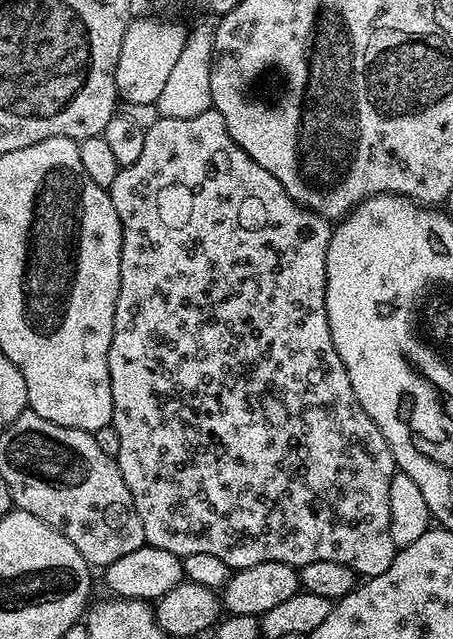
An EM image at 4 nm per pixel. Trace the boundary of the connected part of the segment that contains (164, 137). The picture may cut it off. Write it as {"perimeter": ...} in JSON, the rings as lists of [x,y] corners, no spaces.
{"perimeter":[[[209,109],[206,113],[198,113],[198,117],[156,117],[146,127],[146,142],[142,153],[134,165],[126,165],[120,169],[118,177],[114,177],[114,185],[110,189],[114,213],[118,213],[118,221],[122,225],[122,253],[120,254],[120,292],[114,309],[114,333],[110,341],[108,364],[110,365],[110,393],[112,394],[111,426],[118,433],[118,453],[114,457],[120,466],[122,481],[130,489],[130,497],[136,506],[138,517],[142,521],[144,542],[149,547],[170,549],[170,553],[181,557],[190,553],[210,553],[220,560],[226,561],[230,569],[262,565],[262,561],[282,561],[297,569],[312,561],[338,561],[349,566],[360,577],[371,577],[386,573],[394,561],[398,548],[388,532],[390,525],[390,481],[398,468],[390,453],[390,445],[386,445],[386,437],[370,421],[366,409],[358,405],[358,397],[354,397],[354,389],[350,385],[350,377],[346,373],[346,365],[342,365],[342,357],[338,357],[338,349],[334,349],[334,341],[330,335],[330,321],[326,317],[326,253],[328,242],[334,230],[329,220],[323,219],[318,213],[308,211],[289,197],[286,189],[258,161],[251,159],[230,137],[226,121],[222,121],[222,113]]]}

